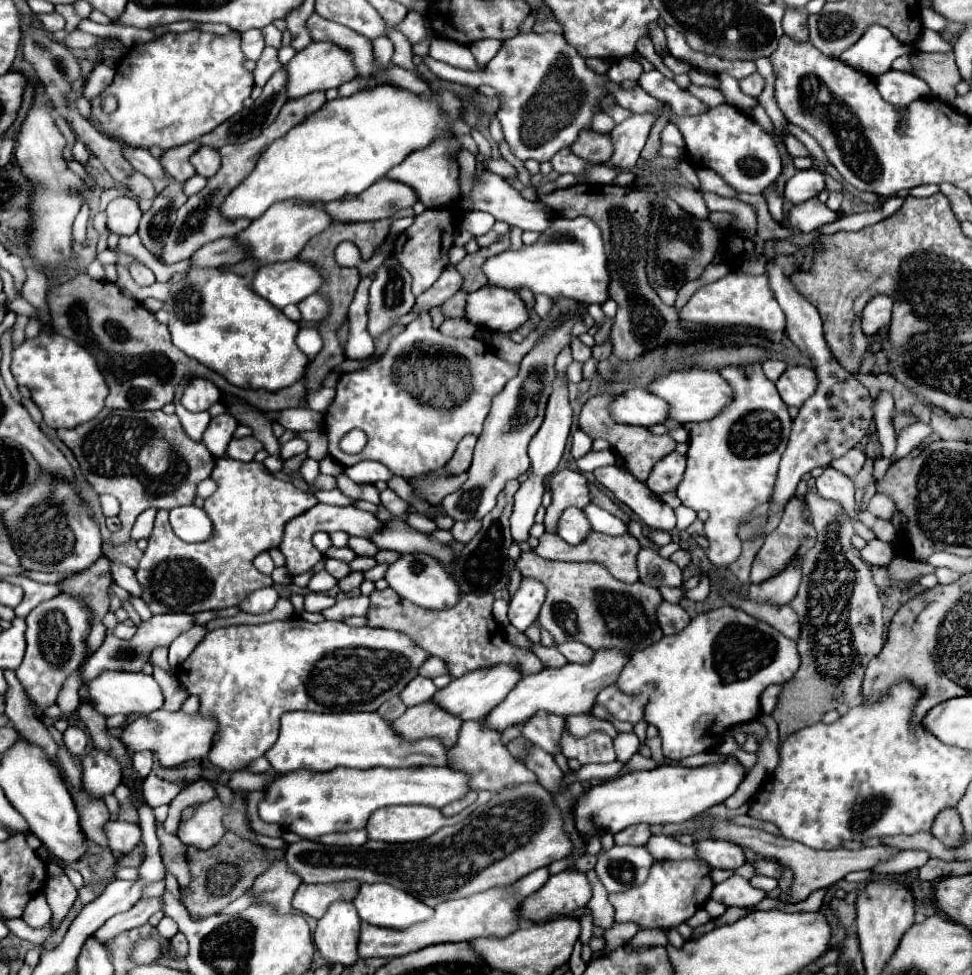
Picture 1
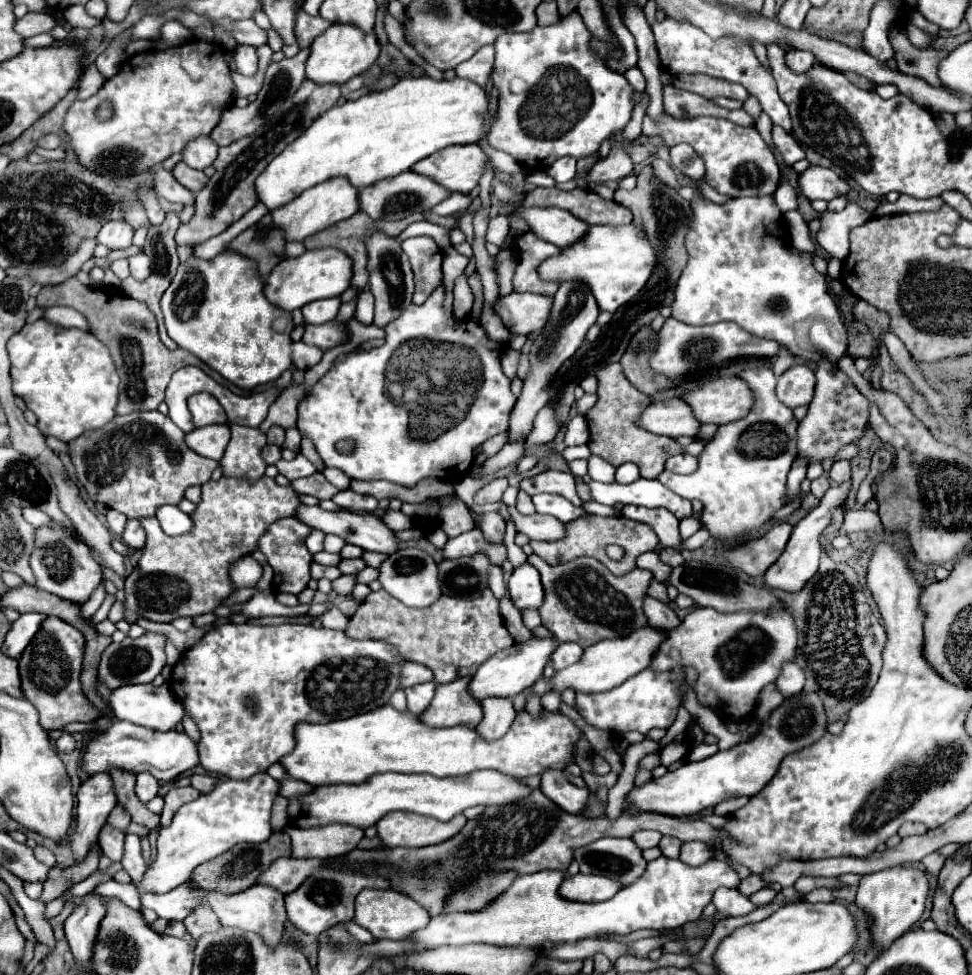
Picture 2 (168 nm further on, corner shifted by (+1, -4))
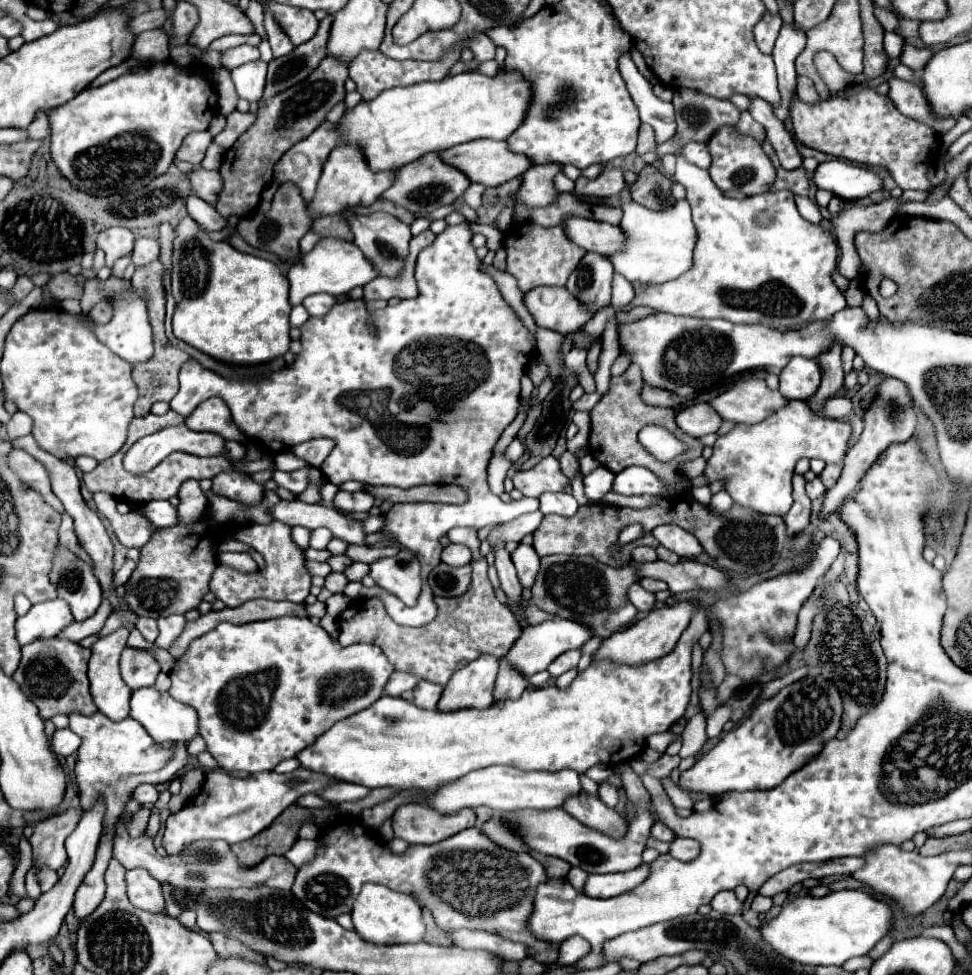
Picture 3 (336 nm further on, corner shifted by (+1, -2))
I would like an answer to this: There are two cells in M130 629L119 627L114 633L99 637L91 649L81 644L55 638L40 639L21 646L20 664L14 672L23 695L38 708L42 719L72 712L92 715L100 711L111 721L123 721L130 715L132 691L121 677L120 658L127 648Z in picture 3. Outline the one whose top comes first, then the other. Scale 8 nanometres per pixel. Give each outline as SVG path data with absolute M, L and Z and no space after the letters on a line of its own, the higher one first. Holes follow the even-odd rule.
M125 626L119 627L114 633L99 637L98 641L91 647L87 676L89 680L89 691L92 695L97 711L102 712L111 721L123 721L130 715L130 698L132 691L126 686L121 677L120 658L127 648L127 640L130 636L130 629Z
M55 638L40 639L21 646L20 664L14 672L14 681L18 683L23 695L38 708L42 719L51 719L55 715L69 715L72 712L92 715L97 711L89 691L87 669L91 649L81 644L66 642Z

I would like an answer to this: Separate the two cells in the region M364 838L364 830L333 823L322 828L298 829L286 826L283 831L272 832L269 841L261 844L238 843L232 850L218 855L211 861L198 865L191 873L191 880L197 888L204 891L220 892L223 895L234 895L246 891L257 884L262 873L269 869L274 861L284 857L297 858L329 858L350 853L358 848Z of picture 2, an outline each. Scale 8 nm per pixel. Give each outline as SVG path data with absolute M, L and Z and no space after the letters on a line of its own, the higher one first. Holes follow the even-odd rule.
M333 823L322 828L298 829L286 826L292 844L291 857L329 858L350 853L358 848L364 838L364 830Z
M283 831L272 832L269 841L265 843L238 843L238 845L232 847L232 850L218 855L215 859L206 861L202 865L198 865L191 873L191 880L197 888L204 891L215 891L230 896L246 891L252 885L257 884L258 878L261 877L262 873L266 872L266 869L269 869L274 861L284 857L291 857L291 855L290 836Z

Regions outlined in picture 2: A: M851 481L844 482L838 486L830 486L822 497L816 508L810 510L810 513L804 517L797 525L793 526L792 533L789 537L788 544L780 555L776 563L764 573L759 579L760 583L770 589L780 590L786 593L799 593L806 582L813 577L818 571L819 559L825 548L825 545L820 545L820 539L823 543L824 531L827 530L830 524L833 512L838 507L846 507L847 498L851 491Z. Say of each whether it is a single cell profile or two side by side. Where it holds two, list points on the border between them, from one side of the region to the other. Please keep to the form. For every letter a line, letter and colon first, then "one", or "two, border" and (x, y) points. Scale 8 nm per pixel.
A: one

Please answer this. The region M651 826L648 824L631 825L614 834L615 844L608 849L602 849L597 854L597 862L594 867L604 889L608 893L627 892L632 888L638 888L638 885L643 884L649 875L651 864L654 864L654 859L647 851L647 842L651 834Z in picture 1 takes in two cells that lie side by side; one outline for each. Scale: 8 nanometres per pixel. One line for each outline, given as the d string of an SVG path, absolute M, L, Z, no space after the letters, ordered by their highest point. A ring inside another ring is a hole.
M648 824L631 825L614 834L616 845L647 846L651 834L651 826Z
M614 844L597 854L594 872L608 893L621 893L643 884L651 864L654 859L646 846Z

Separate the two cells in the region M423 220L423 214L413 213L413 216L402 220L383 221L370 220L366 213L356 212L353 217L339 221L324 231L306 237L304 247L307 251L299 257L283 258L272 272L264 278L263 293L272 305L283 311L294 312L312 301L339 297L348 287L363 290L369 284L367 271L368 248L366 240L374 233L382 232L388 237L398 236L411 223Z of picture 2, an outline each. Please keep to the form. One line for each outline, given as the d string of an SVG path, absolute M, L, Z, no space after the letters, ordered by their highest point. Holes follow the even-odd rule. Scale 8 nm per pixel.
M356 212L353 217L339 221L337 225L332 225L324 229L324 231L315 233L314 236L306 237L304 240L304 247L306 247L307 250L333 248L341 251L352 261L350 286L357 290L363 290L364 286L369 284L369 271L367 271L368 248L366 240L377 232L382 232L388 237L398 236L408 225L421 220L423 220L423 214L421 213L413 213L413 216L404 217L402 220L374 221L370 220L370 217L366 216L366 213Z
M333 248L307 250L299 257L283 258L264 278L263 293L272 305L283 311L294 312L312 301L339 297L350 286L352 261Z

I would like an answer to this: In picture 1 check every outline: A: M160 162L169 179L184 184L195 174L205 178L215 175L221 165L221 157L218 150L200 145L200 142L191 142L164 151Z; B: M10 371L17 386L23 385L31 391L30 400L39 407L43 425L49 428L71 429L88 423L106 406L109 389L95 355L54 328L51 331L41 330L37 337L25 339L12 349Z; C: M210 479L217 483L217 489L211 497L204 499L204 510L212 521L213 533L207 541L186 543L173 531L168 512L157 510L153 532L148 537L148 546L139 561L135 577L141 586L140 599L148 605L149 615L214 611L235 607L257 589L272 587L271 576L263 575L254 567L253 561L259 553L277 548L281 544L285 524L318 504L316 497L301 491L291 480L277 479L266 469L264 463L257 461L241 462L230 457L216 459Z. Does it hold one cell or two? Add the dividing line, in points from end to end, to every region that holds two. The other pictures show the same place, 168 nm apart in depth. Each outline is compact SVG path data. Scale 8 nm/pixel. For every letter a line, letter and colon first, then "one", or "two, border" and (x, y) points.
A: two, border (200, 145), (189, 158), (190, 164), (196, 173)
B: one
C: one

